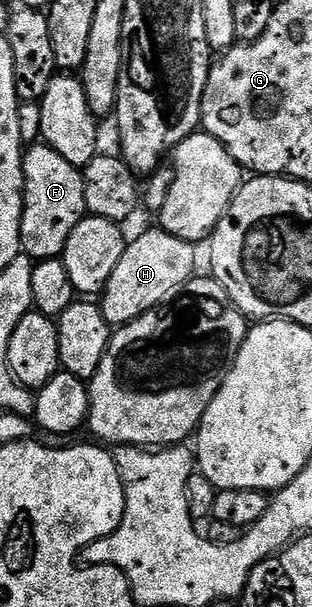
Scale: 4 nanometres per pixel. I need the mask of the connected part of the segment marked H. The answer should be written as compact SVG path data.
M161 230L142 232L135 240L133 237L100 296L100 307L106 321L112 326L131 324L137 316L143 316L148 310L169 301L195 275L198 256L194 248L191 241Z

